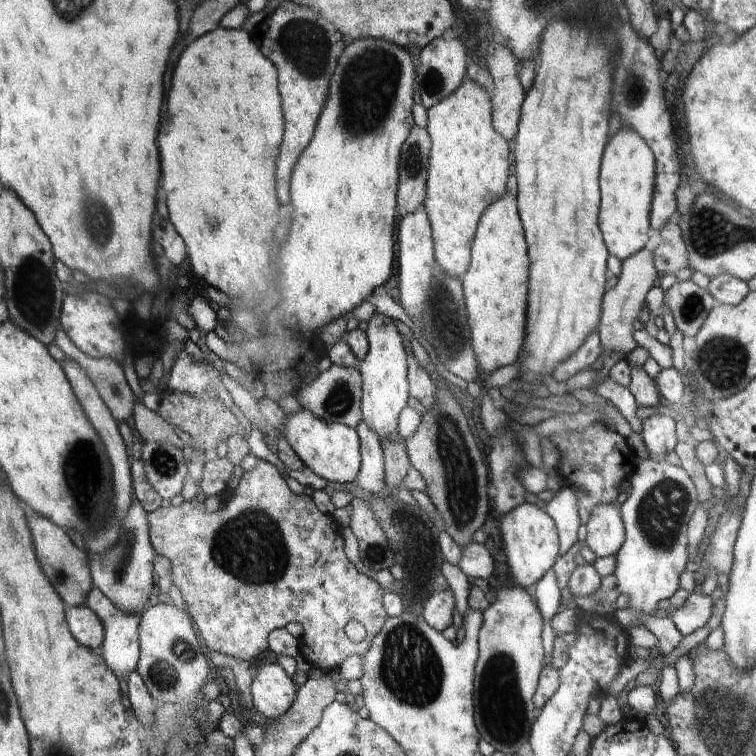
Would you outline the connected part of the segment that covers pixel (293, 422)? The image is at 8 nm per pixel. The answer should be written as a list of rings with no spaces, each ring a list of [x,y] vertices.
[[[306,409],[286,416],[284,438],[314,474],[338,484],[348,484],[358,478],[362,466],[362,441],[355,428],[348,428],[342,423],[329,423]]]

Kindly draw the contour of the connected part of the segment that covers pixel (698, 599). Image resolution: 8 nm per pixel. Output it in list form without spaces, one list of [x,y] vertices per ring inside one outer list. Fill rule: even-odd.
[[[690,593],[682,607],[674,609],[670,616],[682,636],[702,628],[713,614],[715,601],[702,593]]]

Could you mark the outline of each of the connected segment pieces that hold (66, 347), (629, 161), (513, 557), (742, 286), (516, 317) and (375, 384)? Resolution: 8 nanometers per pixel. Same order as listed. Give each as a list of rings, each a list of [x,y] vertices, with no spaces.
[[[62,328],[56,335],[56,344],[65,356],[72,358],[76,364],[86,370],[116,420],[126,423],[133,416],[136,398],[124,377],[123,363],[110,357],[94,358],[84,354],[72,344]]]
[[[618,126],[612,136],[612,144],[608,144],[608,156],[604,156],[604,176],[600,176],[602,189],[602,206],[600,207],[600,228],[603,229],[603,240],[611,253],[621,261],[630,259],[636,252],[642,251],[648,240],[648,216],[655,198],[655,179],[658,172],[654,172],[654,153],[642,136],[632,128]]]
[[[526,502],[520,504],[519,507],[516,507],[514,511],[506,512],[500,519],[504,550],[510,572],[515,581],[514,584],[515,586],[524,588],[524,590],[531,593],[532,598],[534,598],[534,594],[536,594],[536,583],[540,579],[544,579],[544,574],[552,569],[552,566],[554,566],[554,563],[559,556],[559,538],[554,520],[552,520],[539,505]]]
[[[723,274],[710,279],[707,291],[717,304],[735,305],[743,302],[751,287],[748,281],[740,280],[731,274]]]
[[[503,196],[484,211],[471,247],[471,266],[461,277],[469,332],[478,369],[493,373],[518,361],[526,340],[531,258],[516,198]]]
[[[377,311],[368,321],[366,330],[370,350],[364,360],[358,363],[362,382],[361,414],[368,428],[372,428],[379,441],[388,434],[397,434],[398,416],[408,402],[408,378],[406,378],[406,352],[402,346],[400,332],[392,324],[392,318]]]

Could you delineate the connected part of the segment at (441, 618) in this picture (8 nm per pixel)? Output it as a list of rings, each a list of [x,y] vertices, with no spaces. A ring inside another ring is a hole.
[[[447,588],[430,596],[421,615],[436,632],[444,632],[452,626],[453,611],[456,609],[452,590]]]

